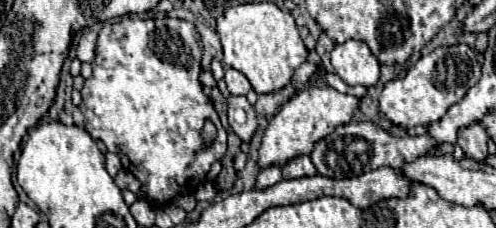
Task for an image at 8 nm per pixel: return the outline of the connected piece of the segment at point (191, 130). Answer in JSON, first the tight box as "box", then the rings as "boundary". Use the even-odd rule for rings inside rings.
{"box":[80,17,226,205],"boundary":[[[122,17],[118,21],[108,21],[104,23],[100,35],[98,35],[98,45],[96,45],[96,53],[98,57],[92,61],[92,77],[84,81],[84,87],[82,87],[82,105],[80,105],[80,111],[84,113],[86,117],[86,129],[88,133],[94,137],[94,139],[100,139],[104,141],[104,145],[108,147],[108,151],[116,153],[120,159],[122,159],[122,167],[126,171],[130,171],[134,177],[138,177],[144,185],[144,193],[148,195],[146,199],[152,201],[154,205],[164,205],[168,203],[170,199],[174,199],[178,193],[194,193],[196,187],[206,179],[206,173],[210,169],[210,165],[214,161],[220,161],[226,153],[226,131],[218,119],[218,113],[212,105],[212,101],[204,95],[202,91],[202,85],[198,81],[198,75],[200,75],[200,55],[202,55],[202,43],[200,43],[200,35],[196,31],[196,27],[188,21],[182,21],[182,19],[172,19],[172,17],[154,17],[152,19],[132,19],[132,17]],[[204,121],[212,121],[218,129],[218,135],[214,139],[214,143],[210,147],[204,147],[202,145],[202,127],[204,127]]]}

